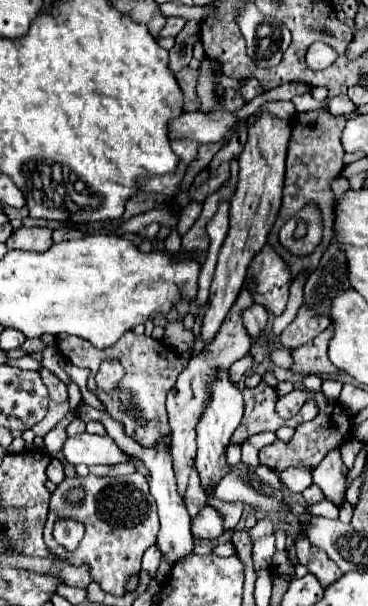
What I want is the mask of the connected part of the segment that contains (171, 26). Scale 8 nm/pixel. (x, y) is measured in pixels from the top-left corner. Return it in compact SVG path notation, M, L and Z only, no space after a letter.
M168 18L168 22L166 22L166 26L162 28L162 32L160 32L160 36L178 36L178 32L184 28L184 20L182 18Z

